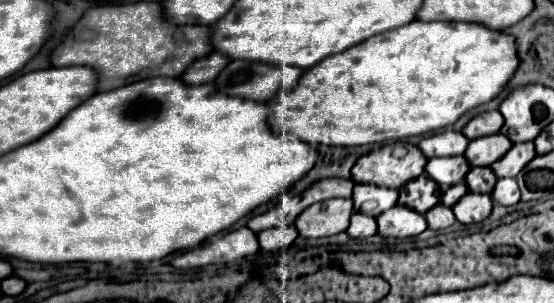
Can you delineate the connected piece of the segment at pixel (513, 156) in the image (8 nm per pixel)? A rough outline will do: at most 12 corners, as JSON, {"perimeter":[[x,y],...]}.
{"perimeter":[[513,144],[497,162],[497,178],[515,178],[535,158],[535,144]]}

